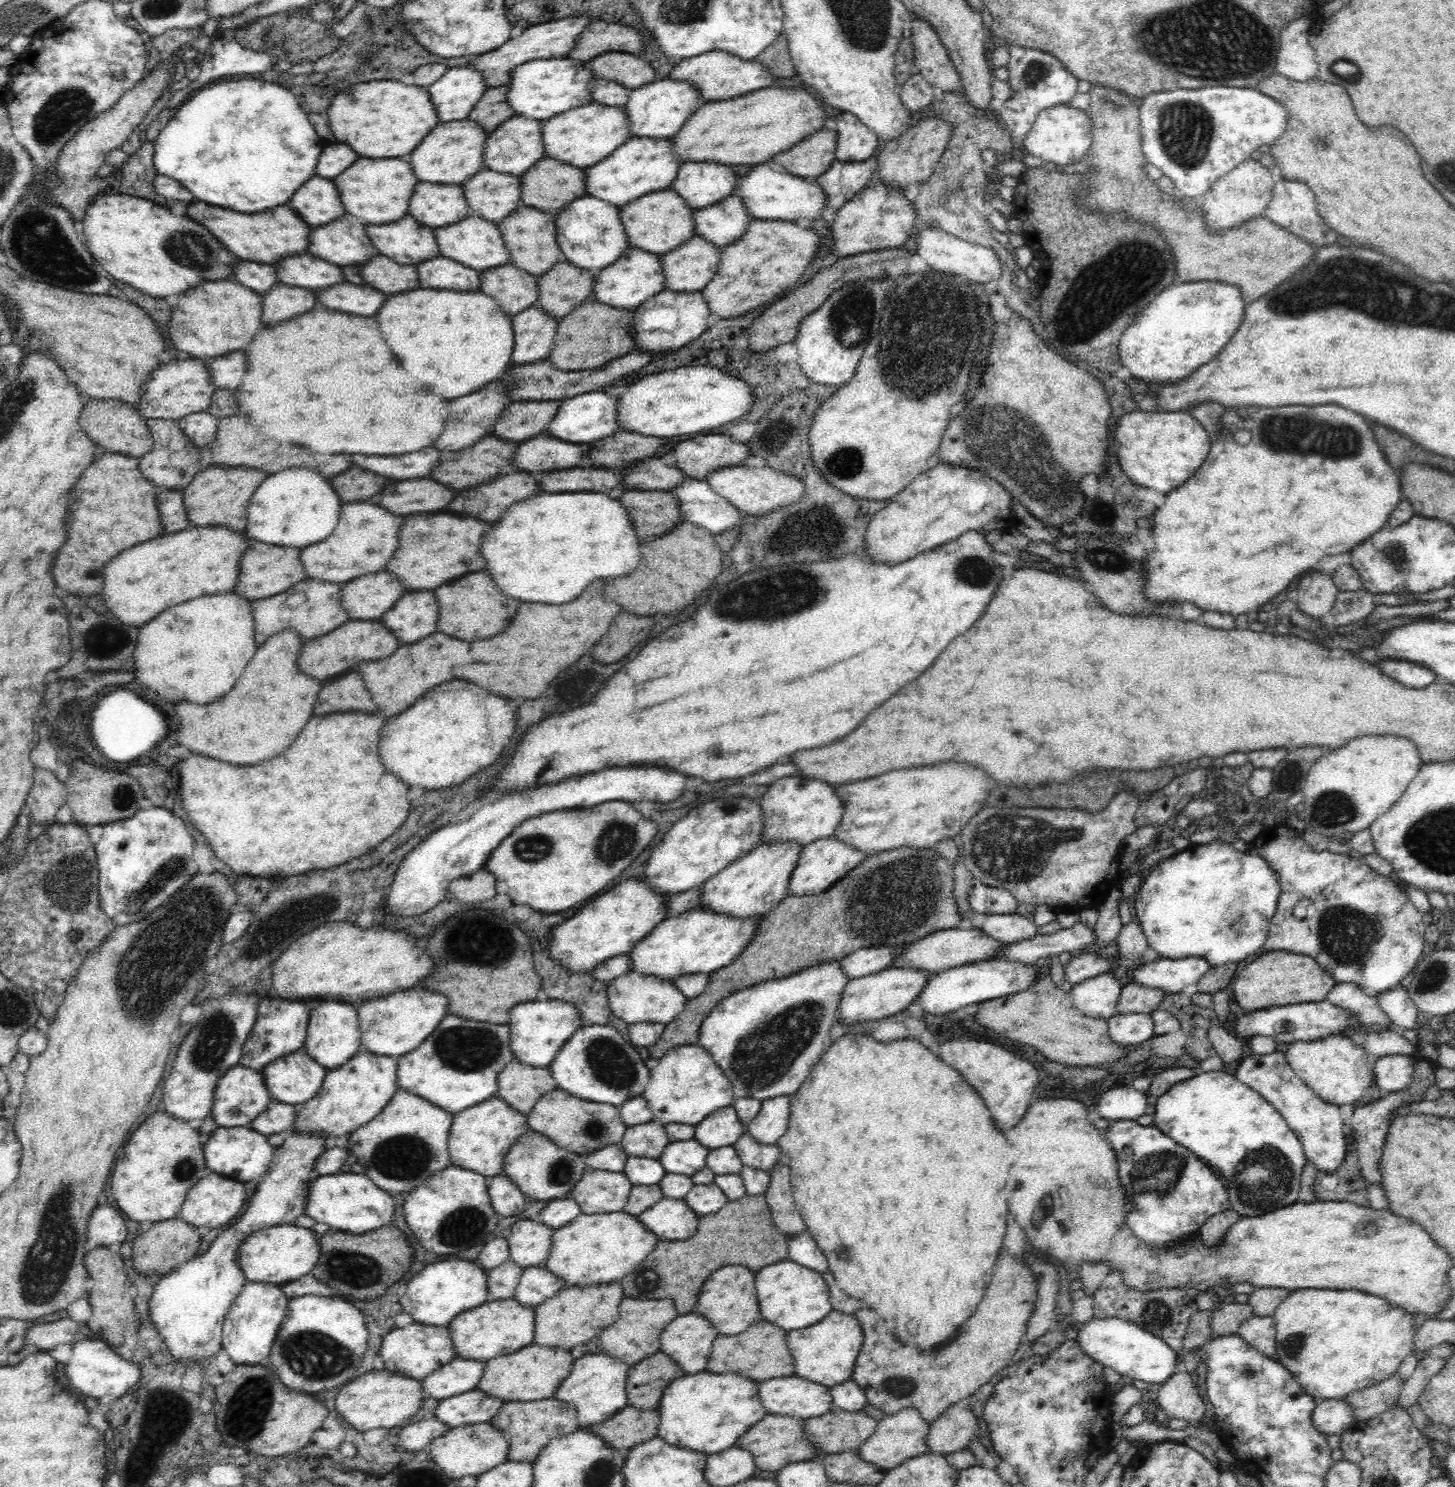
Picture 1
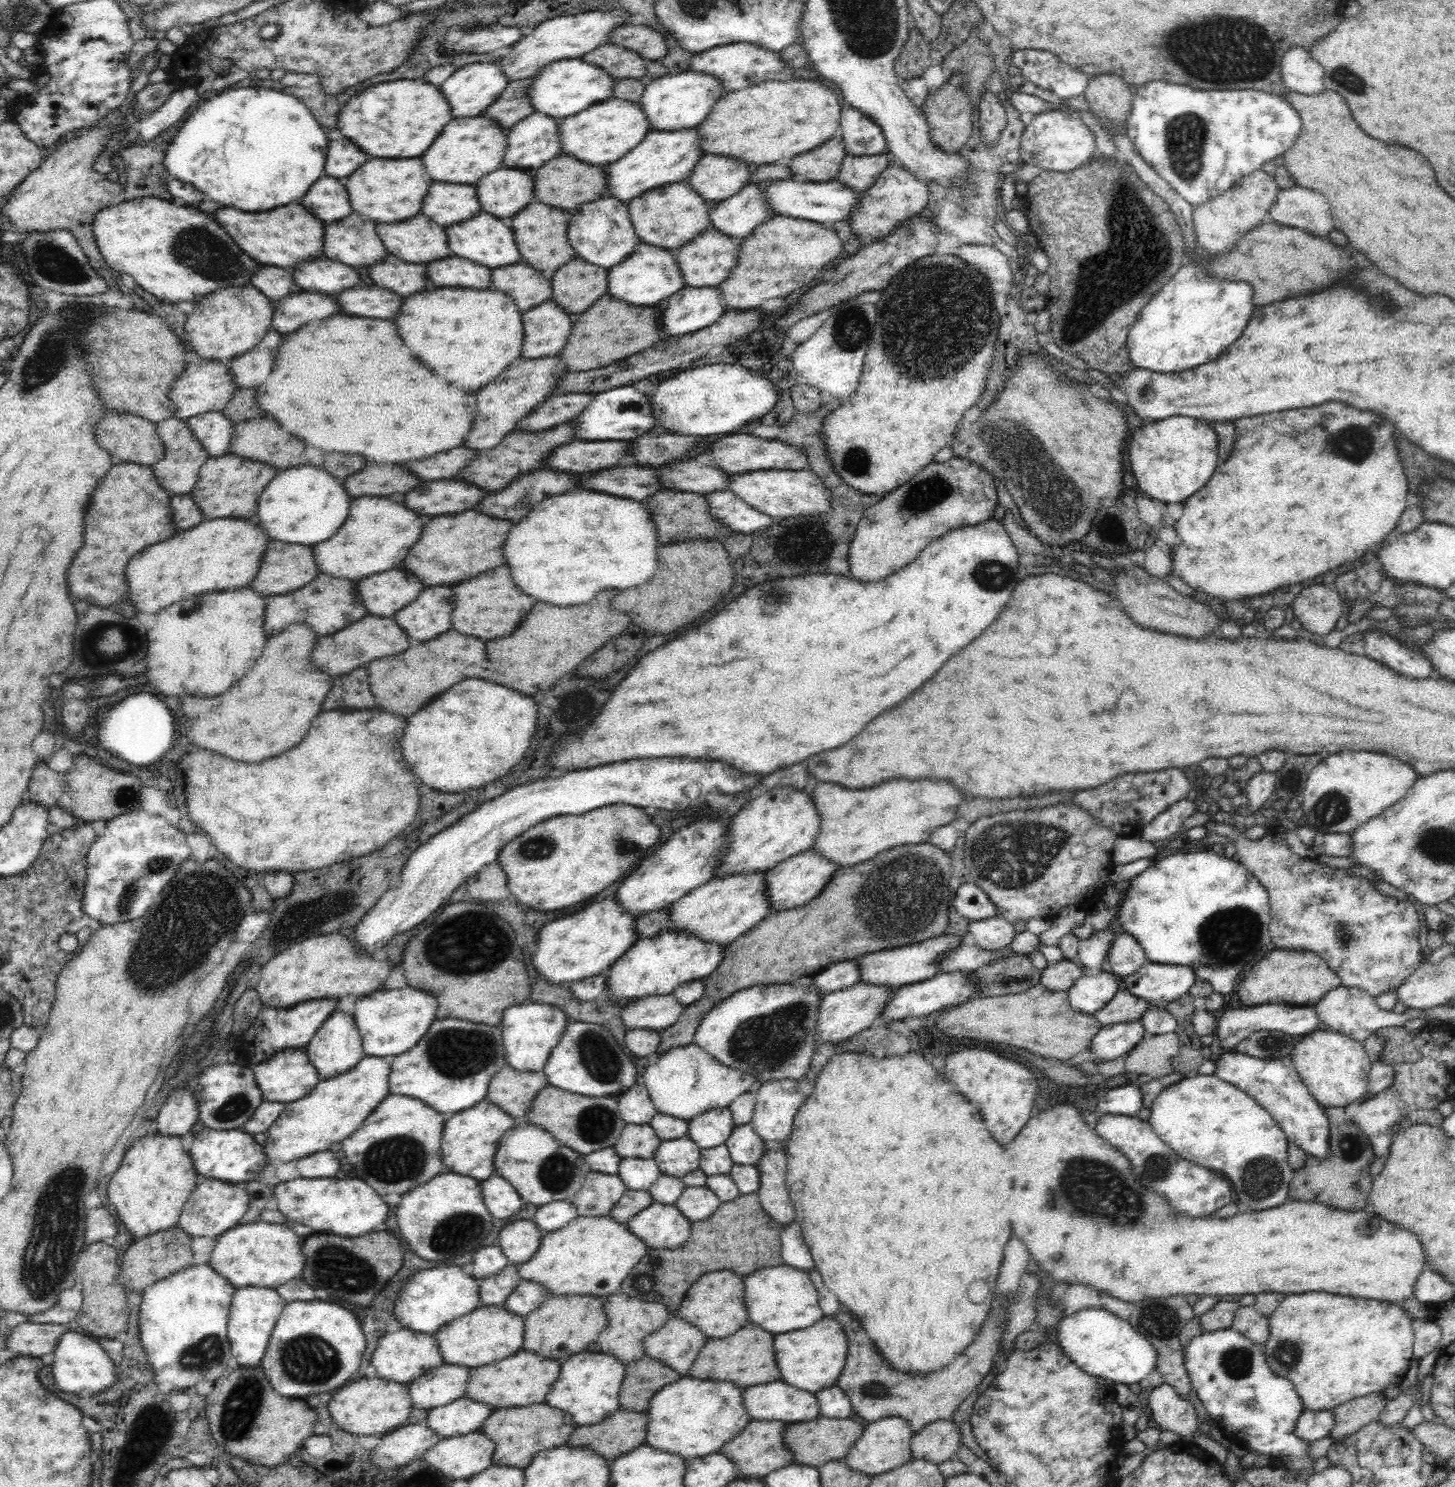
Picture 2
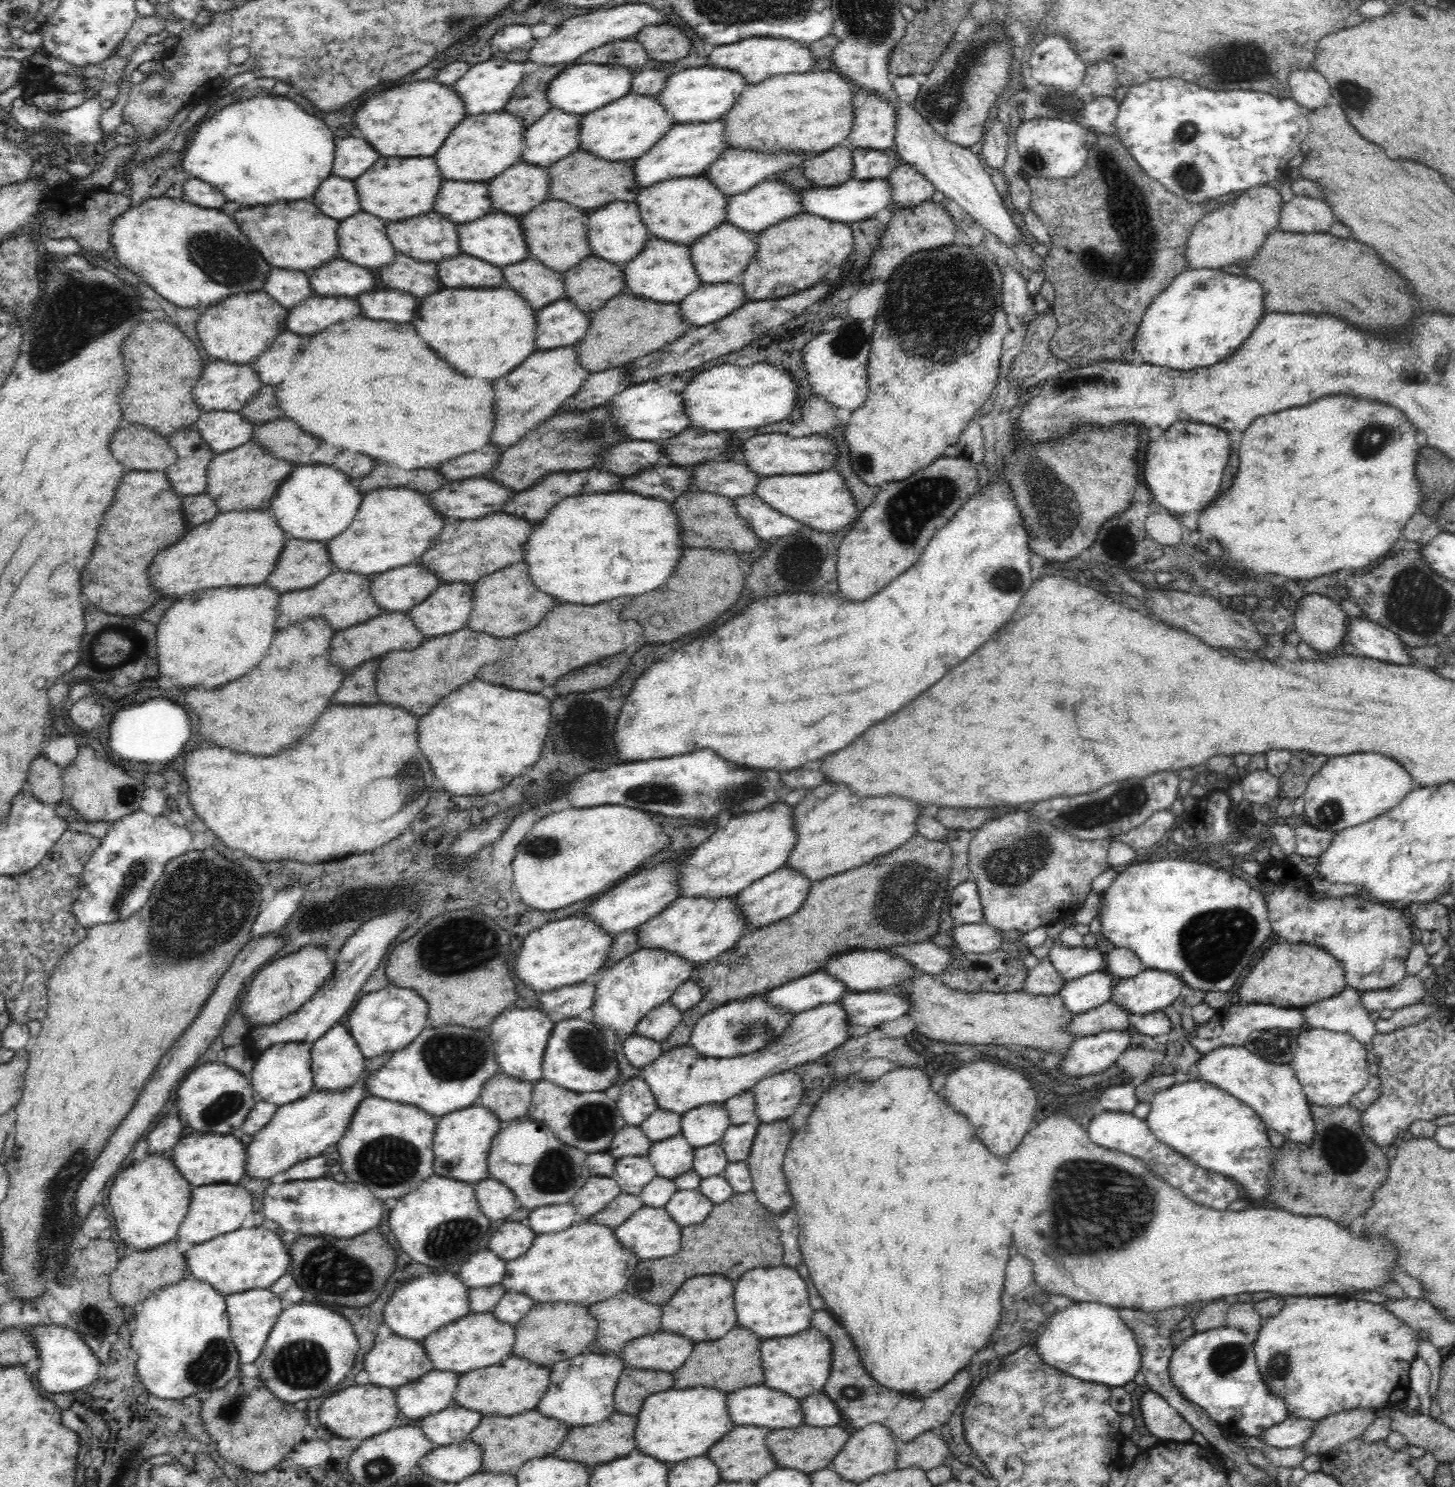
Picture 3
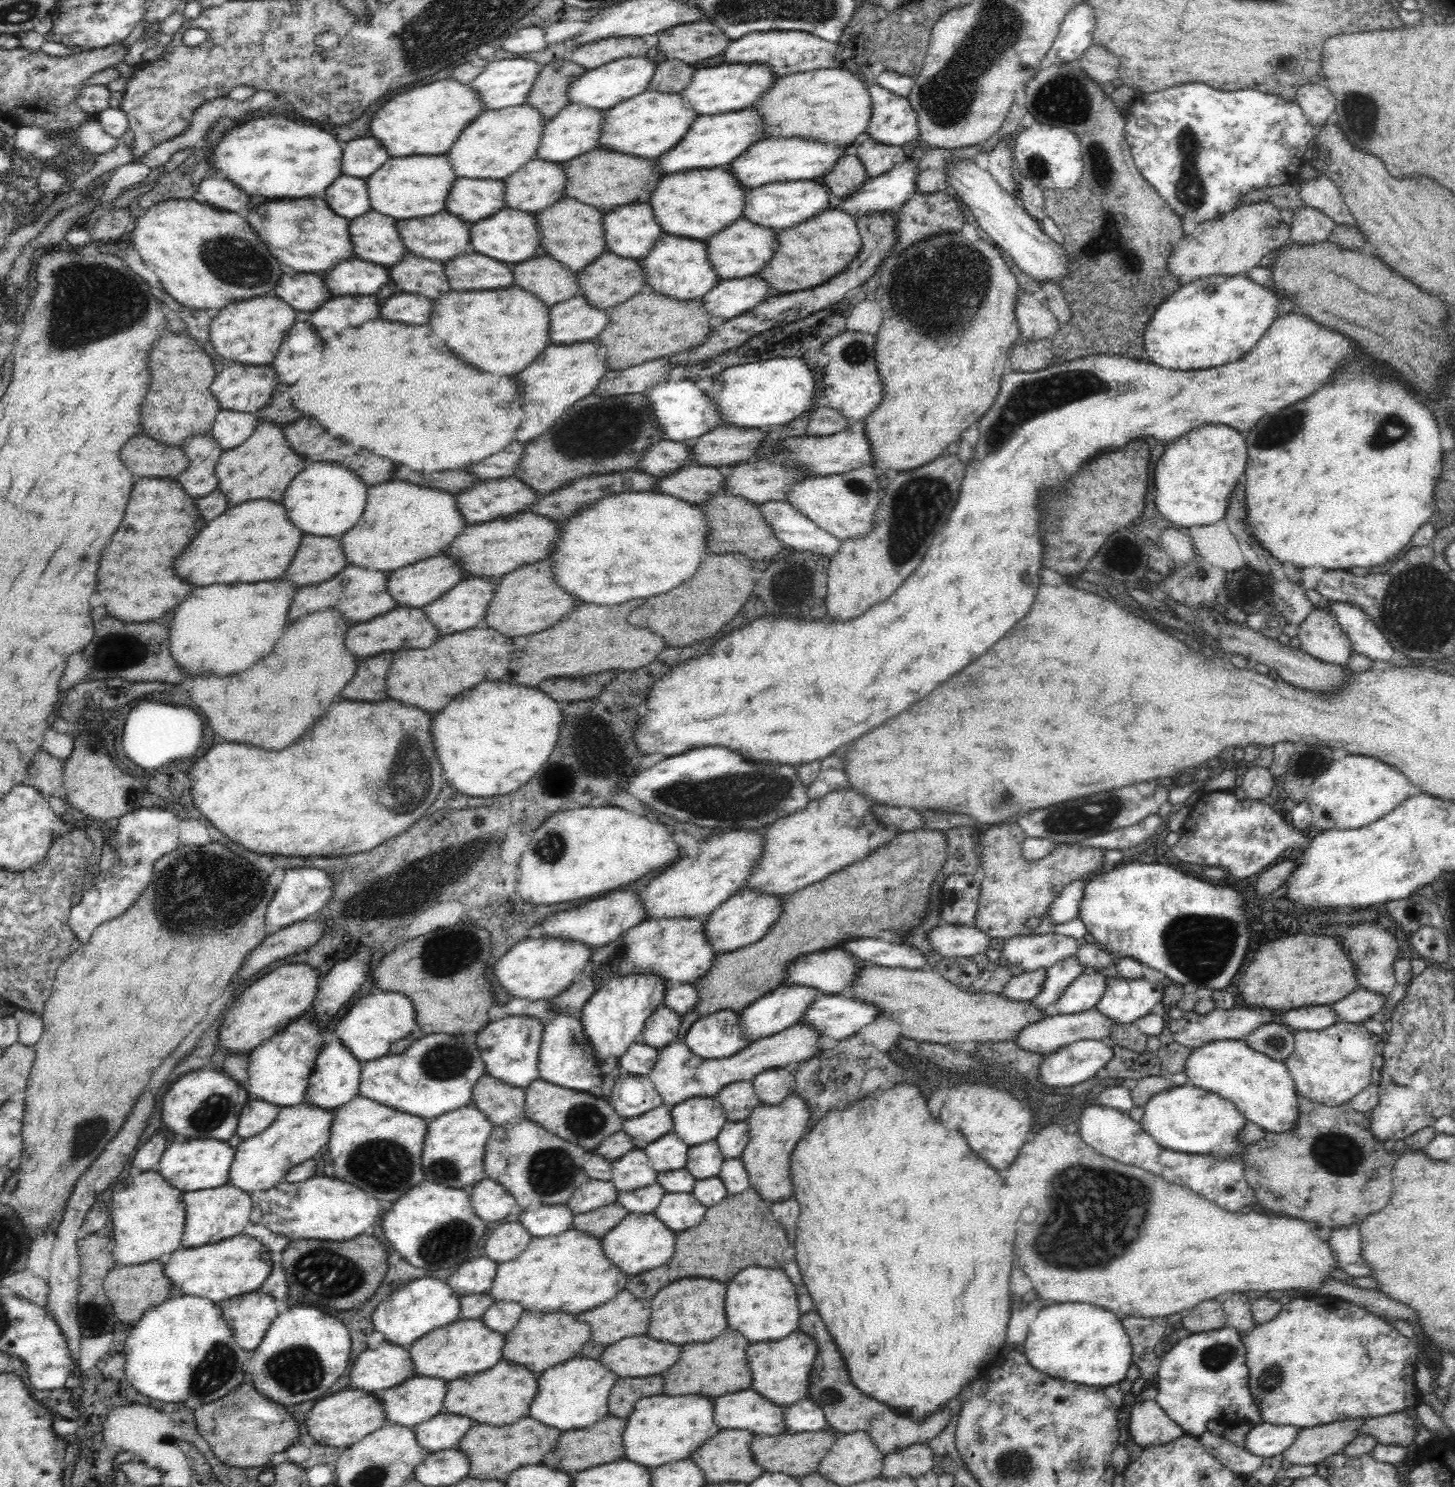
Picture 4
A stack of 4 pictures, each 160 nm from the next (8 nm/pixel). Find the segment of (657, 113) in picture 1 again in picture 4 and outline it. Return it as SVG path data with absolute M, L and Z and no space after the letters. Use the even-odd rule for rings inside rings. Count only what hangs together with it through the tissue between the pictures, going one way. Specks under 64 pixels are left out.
M722 63L713 68L702 68L696 70L692 82L683 90L682 97L690 103L692 107L700 115L722 114L727 112L734 112L748 107L753 107L756 102L760 102L760 98L764 94L770 92L769 90L774 86L778 76L772 72L770 65L760 63Z

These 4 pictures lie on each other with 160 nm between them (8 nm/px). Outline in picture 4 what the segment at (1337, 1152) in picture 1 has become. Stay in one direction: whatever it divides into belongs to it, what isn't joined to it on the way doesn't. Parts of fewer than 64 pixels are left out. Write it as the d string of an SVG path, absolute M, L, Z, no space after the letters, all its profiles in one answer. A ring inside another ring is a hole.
M1243 1039L1212 1041L1193 1049L1186 1060L1184 1072L1188 1082L1196 1088L1232 1102L1247 1121L1257 1124L1264 1131L1284 1133L1296 1124L1297 1090L1285 1063L1252 1050Z

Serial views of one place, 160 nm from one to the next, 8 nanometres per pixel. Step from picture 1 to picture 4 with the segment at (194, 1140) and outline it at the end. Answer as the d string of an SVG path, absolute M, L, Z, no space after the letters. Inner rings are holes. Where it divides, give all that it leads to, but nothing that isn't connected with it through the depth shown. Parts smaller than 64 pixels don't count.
M158 1171L140 1173L113 1186L111 1222L114 1237L110 1248L116 1266L142 1266L152 1261L164 1261L174 1251L180 1249L185 1222L183 1193L164 1181Z

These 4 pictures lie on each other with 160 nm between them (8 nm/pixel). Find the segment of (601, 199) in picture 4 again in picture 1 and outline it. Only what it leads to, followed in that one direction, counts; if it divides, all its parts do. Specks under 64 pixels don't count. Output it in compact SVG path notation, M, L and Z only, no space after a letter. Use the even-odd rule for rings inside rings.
M545 157L536 162L528 172L521 177L522 202L526 206L532 206L538 210L556 216L569 202L582 198L587 194L587 174L588 170L574 167L568 162L562 162L555 158Z

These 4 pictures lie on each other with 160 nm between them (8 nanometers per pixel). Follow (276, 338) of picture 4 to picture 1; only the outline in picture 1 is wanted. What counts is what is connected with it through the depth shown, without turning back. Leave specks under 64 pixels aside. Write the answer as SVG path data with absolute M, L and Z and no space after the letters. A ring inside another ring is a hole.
M230 280L206 282L184 294L172 310L168 336L186 357L213 359L248 346L262 326L262 298Z

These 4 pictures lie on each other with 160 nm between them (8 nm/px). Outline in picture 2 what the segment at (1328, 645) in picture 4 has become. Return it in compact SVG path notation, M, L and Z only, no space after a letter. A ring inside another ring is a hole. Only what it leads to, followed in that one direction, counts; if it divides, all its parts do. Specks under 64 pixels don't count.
M1316 584L1297 590L1292 609L1301 628L1320 638L1336 630L1343 600L1334 587Z

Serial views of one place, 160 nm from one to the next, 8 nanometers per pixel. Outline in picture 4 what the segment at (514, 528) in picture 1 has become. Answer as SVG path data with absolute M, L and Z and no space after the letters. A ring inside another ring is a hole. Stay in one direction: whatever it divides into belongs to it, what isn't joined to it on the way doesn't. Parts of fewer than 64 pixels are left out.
M658 490L643 493L622 493L611 497L606 497L592 503L586 510L581 510L578 514L572 515L568 521L561 522L561 533L558 538L558 544L551 554L551 560L556 571L556 582L558 586L562 586L568 594L580 598L582 602L594 602L594 604L612 606L612 604L622 604L628 600L638 598L650 598L650 596L658 596L658 594L666 594L668 590L680 586L684 580L688 580L690 576L696 574L698 564L702 562L702 558L710 553L708 545L709 527L706 521L706 515L702 511L701 505L680 500L671 494L664 494Z

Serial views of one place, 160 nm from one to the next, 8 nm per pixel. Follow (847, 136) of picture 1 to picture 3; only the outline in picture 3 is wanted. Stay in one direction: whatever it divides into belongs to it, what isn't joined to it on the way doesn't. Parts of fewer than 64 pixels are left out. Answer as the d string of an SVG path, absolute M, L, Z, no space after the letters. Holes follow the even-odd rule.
M876 90L855 92L855 121L848 136L851 148L887 149L894 147L897 112L892 103L882 99Z

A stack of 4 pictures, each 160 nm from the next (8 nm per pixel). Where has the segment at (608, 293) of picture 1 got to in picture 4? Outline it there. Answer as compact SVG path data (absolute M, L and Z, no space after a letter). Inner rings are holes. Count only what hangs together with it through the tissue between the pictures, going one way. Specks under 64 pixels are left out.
M662 233L652 250L640 260L643 271L647 275L647 288L665 294L676 300L692 300L707 295L719 282L716 271L711 265L707 241L694 238L680 238Z

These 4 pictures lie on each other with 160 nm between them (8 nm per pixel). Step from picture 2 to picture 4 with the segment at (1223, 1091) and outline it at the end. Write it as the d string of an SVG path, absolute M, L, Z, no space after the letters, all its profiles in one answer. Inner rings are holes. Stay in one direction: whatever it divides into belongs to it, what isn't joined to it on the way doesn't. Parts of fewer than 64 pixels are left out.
M1187 1082L1149 1098L1144 1104L1144 1114L1139 1123L1142 1131L1165 1149L1228 1158L1228 1154L1239 1157L1244 1149L1240 1148L1236 1140L1246 1121L1246 1117L1232 1102Z

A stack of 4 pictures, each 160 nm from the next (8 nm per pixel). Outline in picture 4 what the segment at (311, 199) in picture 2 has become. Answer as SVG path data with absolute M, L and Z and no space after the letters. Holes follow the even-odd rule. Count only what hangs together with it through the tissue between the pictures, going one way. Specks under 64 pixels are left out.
M340 176L328 190L325 190L323 197L328 206L336 210L336 214L348 220L366 214L371 206L366 180L362 178Z

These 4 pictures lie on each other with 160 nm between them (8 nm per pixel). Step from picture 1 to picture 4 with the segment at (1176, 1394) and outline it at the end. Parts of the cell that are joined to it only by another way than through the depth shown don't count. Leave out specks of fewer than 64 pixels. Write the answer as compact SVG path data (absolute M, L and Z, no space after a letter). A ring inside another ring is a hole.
M1154 1400L1136 1402L1128 1414L1128 1431L1132 1442L1144 1449L1158 1448L1172 1442L1184 1431L1178 1426Z

